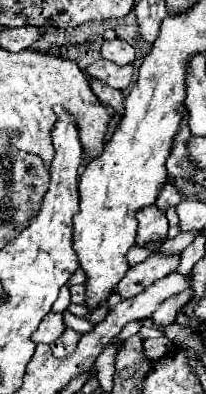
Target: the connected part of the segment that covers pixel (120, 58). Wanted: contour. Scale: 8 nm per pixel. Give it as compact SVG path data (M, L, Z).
M113 39L113 41L105 41L101 47L101 55L107 61L113 61L115 65L123 67L127 63L133 63L135 59L135 51L129 43L121 41L121 39Z

